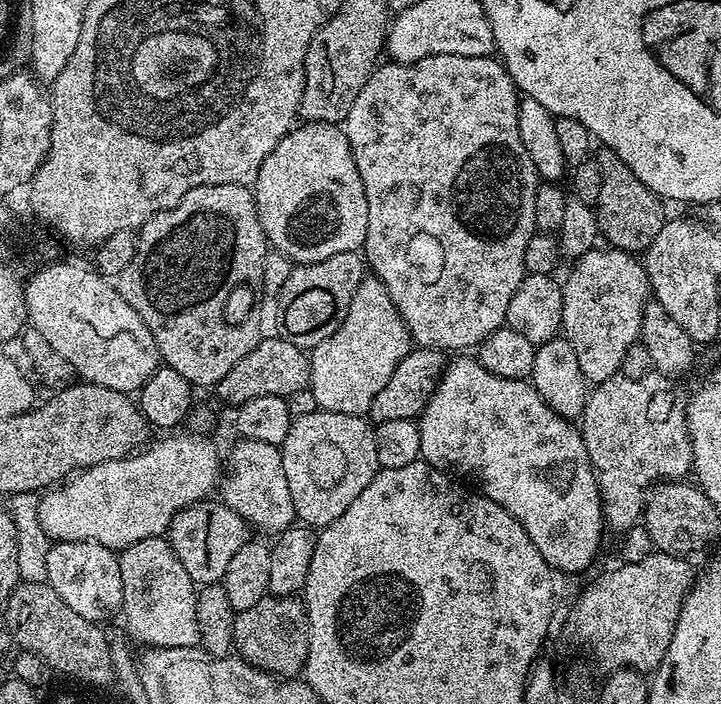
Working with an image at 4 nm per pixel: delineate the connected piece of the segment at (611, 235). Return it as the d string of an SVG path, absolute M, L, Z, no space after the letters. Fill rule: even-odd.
M601 147L594 159L602 170L602 194L598 194L598 202L594 206L601 237L611 247L644 254L666 221L665 205L646 186L646 182L641 182L634 175L634 170L630 170L630 166L626 166L626 162L614 154L614 150Z

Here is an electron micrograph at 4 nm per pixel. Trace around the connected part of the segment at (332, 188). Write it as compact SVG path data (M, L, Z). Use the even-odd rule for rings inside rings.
M311 122L301 123L287 132L266 154L266 162L262 162L262 170L258 170L258 178L254 185L256 197L256 209L258 210L258 222L262 222L264 237L275 251L289 256L296 264L313 264L322 262L322 258L330 258L330 254L342 254L343 252L360 252L366 238L366 190L362 190L362 178L358 178L358 166L354 166L354 154L350 150L350 142L346 138L343 127L334 124L314 124Z

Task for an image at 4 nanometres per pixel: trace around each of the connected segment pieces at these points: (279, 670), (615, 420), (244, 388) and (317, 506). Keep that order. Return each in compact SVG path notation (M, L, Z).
M266 595L254 606L236 613L235 651L240 659L277 678L296 678L303 673L308 653L308 615L296 596Z
M651 370L642 378L635 380L634 378L626 378L621 374L606 378L601 384L595 385L589 391L588 401L584 407L584 414L578 421L578 427L582 438L586 442L586 454L590 454L590 462L592 469L596 472L596 480L600 483L600 496L604 500L604 522L609 529L613 528L617 534L623 534L629 528L637 527L638 521L644 515L644 501L646 493L651 489L653 484L661 482L676 482L681 478L687 477L692 472L692 443L690 442L690 434L688 433L688 423L686 422L686 410L688 402L685 393L680 393L680 388L675 379L671 376L664 376L663 373Z
M279 334L273 336L265 335L246 354L246 358L241 358L234 365L234 370L226 374L216 384L215 395L218 394L226 403L231 406L239 406L250 402L250 398L258 398L266 394L274 394L287 398L290 394L295 394L297 390L308 387L310 382L310 356L305 349L294 346L294 342L284 339Z
M317 409L313 414L300 415L293 419L290 431L279 447L286 484L290 489L297 519L305 526L319 530L334 522L350 503L358 498L379 472L377 438L375 427L364 417L338 414Z

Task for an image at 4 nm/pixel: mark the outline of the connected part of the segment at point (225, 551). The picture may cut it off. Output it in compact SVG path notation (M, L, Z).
M205 498L174 514L166 539L178 562L182 562L186 574L190 574L193 584L218 584L224 579L230 558L234 558L234 554L238 554L238 550L242 550L242 546L248 543L250 526L219 499Z

